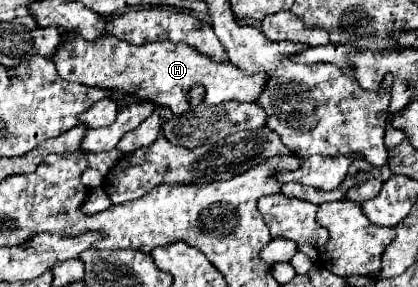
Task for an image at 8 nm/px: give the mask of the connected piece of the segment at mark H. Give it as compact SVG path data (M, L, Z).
M66 36L66 40L62 42L62 46L58 48L58 52L52 56L52 62L56 66L56 72L60 74L60 78L64 78L66 82L82 82L88 86L100 86L100 88L114 88L114 90L124 90L136 98L142 100L152 100L160 106L170 106L174 114L182 114L184 108L190 108L188 102L188 94L192 90L192 86L204 86L206 90L206 100L202 100L208 106L216 106L220 102L228 102L228 100L236 100L236 102L254 102L258 98L258 94L262 92L264 84L266 84L266 76L264 74L256 74L256 76L246 76L242 70L238 70L232 64L218 64L212 62L208 56L196 52L194 48L186 46L186 44L174 44L174 42L148 42L142 46L132 46L124 40L118 40L116 36L110 38L100 38L96 42L86 42L84 38L76 38L76 36Z

